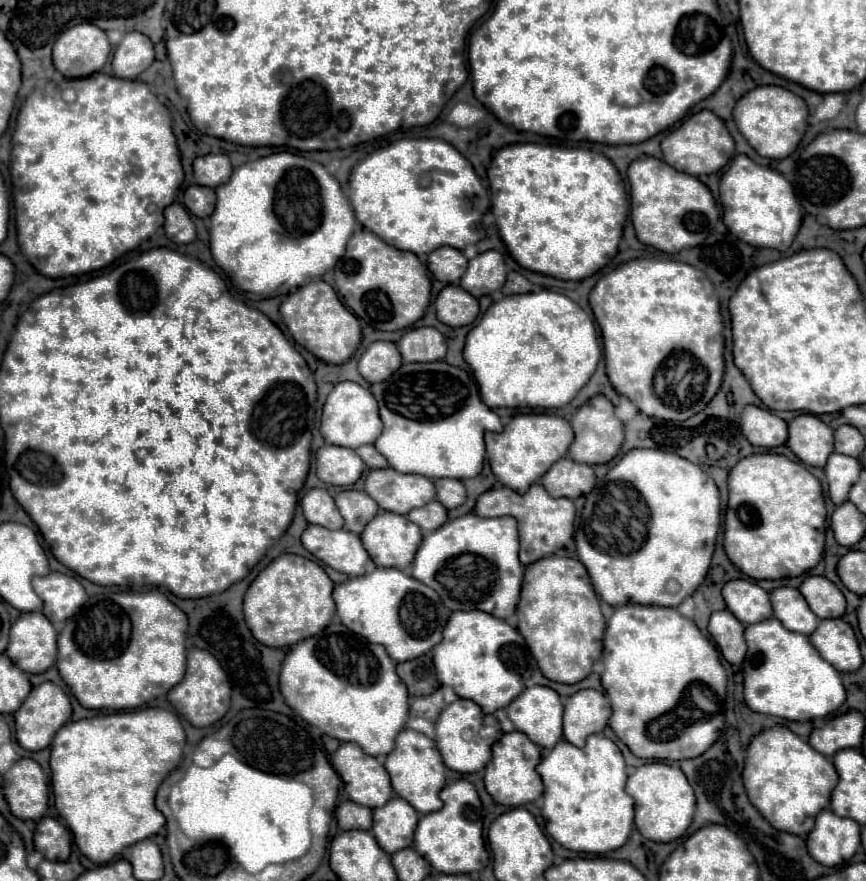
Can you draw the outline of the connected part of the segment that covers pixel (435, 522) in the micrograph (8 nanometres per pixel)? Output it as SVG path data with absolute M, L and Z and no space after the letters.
M431 501L425 507L409 511L407 517L413 523L417 523L425 533L429 533L429 531L435 531L437 527L441 527L447 521L447 509L439 501Z

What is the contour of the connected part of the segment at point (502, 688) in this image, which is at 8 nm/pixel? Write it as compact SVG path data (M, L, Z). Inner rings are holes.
M455 611L445 625L443 639L433 647L433 665L441 685L451 687L461 699L477 703L485 713L507 707L523 689L531 653L517 629L483 611Z

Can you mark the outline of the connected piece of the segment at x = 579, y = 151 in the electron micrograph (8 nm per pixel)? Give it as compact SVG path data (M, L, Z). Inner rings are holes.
M507 145L495 153L487 177L499 235L523 269L579 281L615 257L630 204L619 171L605 155L584 147Z

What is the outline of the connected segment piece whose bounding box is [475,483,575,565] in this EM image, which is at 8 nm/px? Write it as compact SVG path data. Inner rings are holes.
M535 483L529 487L525 495L515 493L509 487L489 489L483 495L479 495L475 505L475 515L479 517L501 517L511 515L519 521L519 559L523 565L529 565L541 557L553 555L559 549L567 545L567 541L573 537L573 523L575 523L575 505L571 499L555 499L551 497L543 485Z

